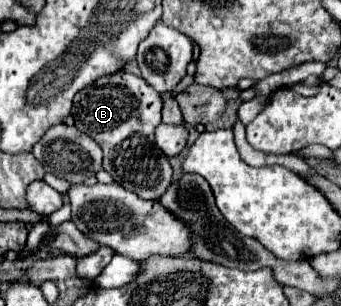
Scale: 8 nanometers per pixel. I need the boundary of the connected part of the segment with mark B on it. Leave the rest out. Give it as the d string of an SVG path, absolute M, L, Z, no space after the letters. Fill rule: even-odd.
M128 71L100 77L74 97L72 117L76 127L90 135L104 151L104 169L118 185L142 199L158 199L172 181L172 167L154 145L154 129L160 123L162 97L142 77Z

